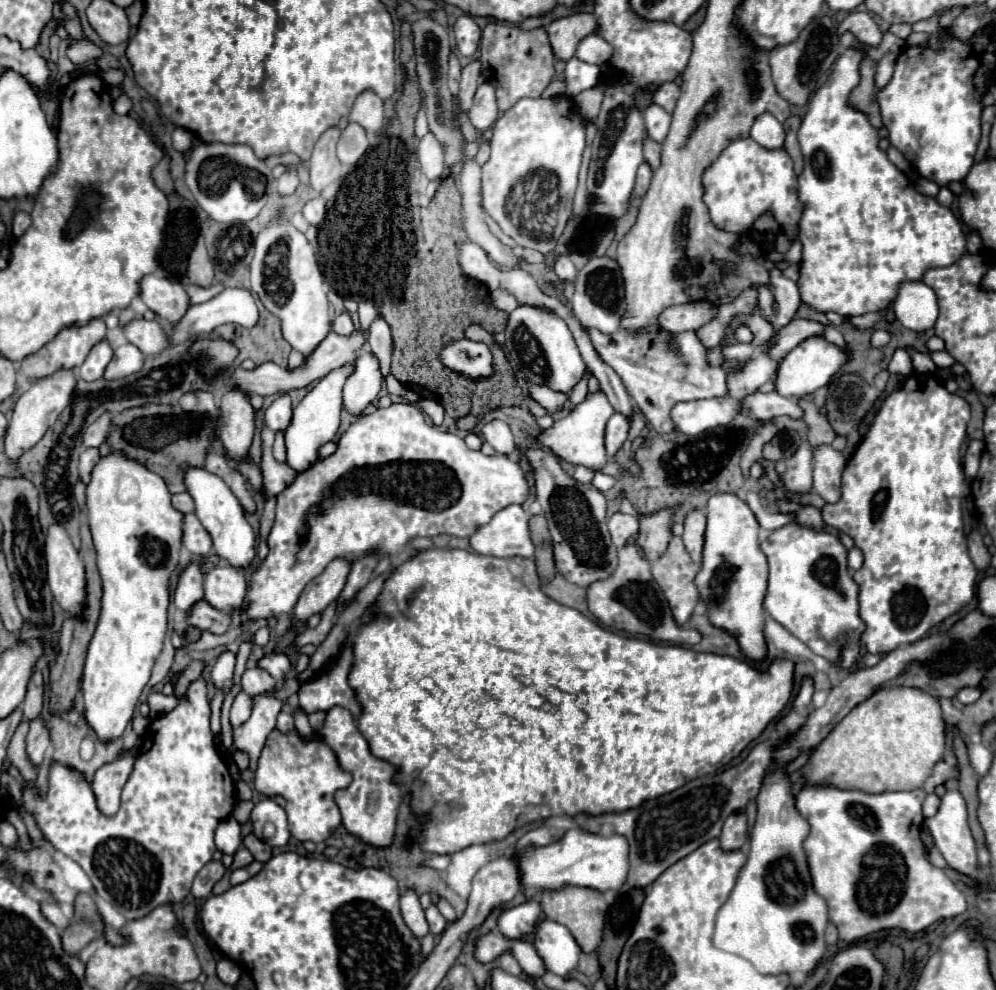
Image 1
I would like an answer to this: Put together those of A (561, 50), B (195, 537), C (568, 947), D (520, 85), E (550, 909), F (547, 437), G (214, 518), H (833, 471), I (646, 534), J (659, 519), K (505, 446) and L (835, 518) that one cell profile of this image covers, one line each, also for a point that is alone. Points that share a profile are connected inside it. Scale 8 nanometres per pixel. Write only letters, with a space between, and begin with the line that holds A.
A
B
C
D
E
F
G
H
I J
K
L

